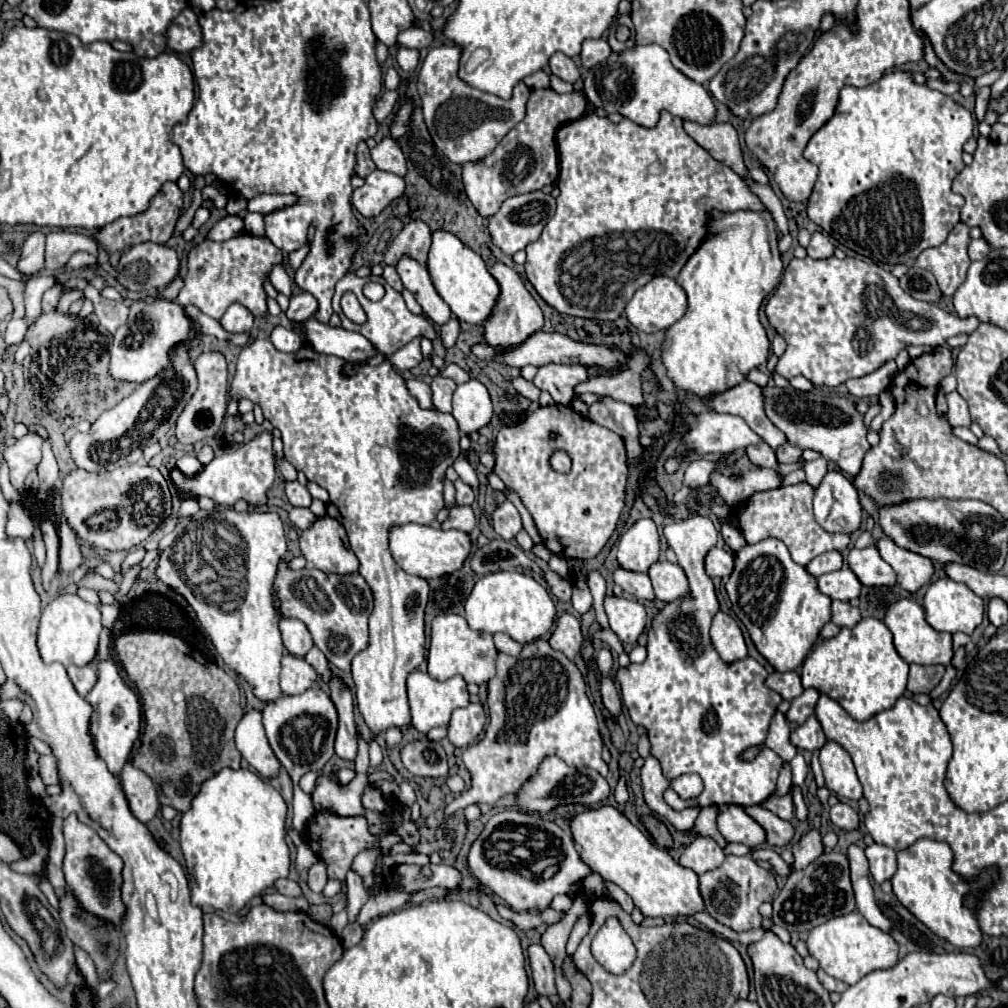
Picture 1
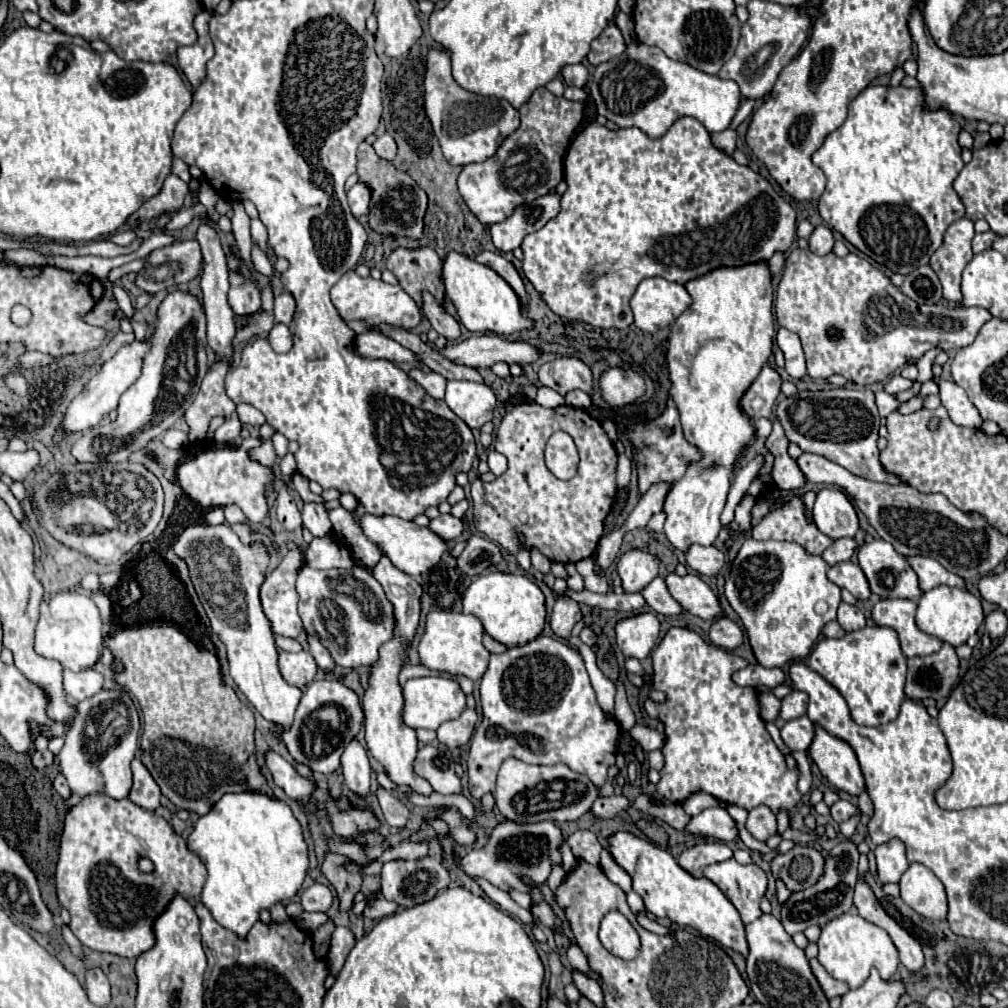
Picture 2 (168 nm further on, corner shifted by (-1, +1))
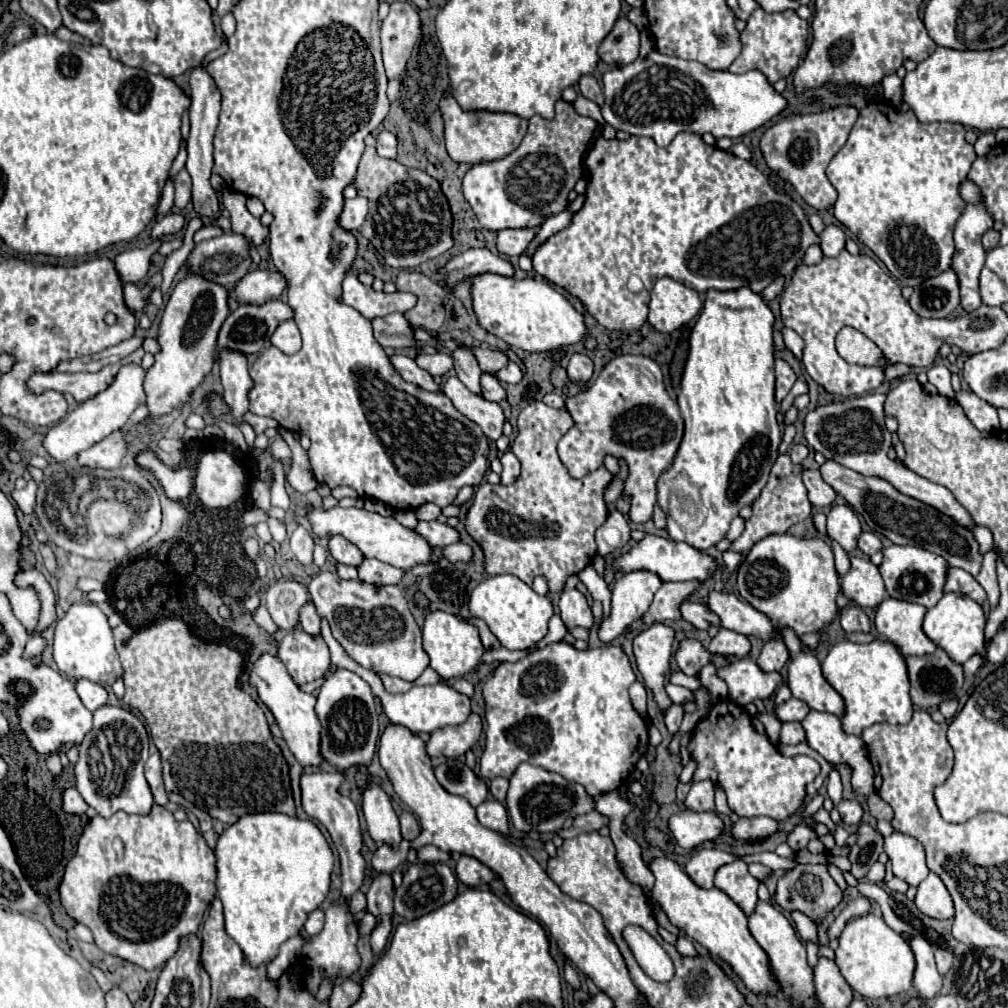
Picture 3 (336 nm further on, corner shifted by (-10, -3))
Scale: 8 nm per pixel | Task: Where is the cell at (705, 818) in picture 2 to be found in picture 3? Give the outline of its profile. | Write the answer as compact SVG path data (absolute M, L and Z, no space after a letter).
M681 810L669 818L669 828L681 848L695 848L701 842L717 840L725 830L725 822L713 812Z

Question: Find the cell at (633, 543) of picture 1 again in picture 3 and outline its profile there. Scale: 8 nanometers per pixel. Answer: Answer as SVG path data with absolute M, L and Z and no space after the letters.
M627 572L617 578L611 598L611 616L601 622L599 638L601 642L613 642L625 628L637 620L653 602L653 594L661 588L659 576L655 572Z

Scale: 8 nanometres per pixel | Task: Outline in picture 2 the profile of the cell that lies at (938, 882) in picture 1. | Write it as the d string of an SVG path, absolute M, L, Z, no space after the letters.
M910 864L900 880L900 898L930 920L946 920L946 892L942 882L924 864Z

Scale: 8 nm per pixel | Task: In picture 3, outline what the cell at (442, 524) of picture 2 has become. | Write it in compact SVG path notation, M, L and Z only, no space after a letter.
M419 522L415 530L435 548L445 548L461 540L459 532L453 526L441 524L441 522Z

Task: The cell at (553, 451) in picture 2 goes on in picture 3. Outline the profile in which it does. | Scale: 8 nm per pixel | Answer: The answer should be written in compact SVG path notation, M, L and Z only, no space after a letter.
M617 356L613 358L599 374L595 384L591 384L585 392L577 396L567 396L567 410L575 420L575 426L559 440L559 458L569 470L571 478L583 478L589 472L597 470L603 464L603 456L609 452L615 458L625 458L629 466L629 478L625 482L625 492L631 494L631 510L629 518L637 524L643 524L651 518L655 498L657 498L657 480L667 468L671 468L671 460L675 460L675 452L683 440L683 418L679 414L679 406L665 396L665 386L661 380L661 368L655 360L647 356Z

